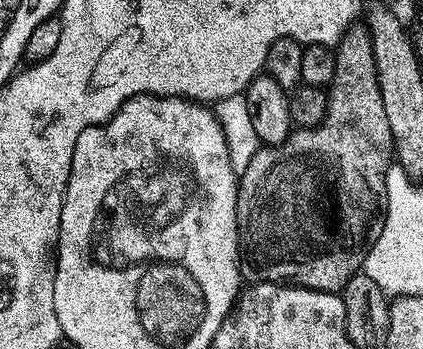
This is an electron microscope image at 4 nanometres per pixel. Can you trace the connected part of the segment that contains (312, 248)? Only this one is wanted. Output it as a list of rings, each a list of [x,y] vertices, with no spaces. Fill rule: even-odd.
[[[351,25],[346,31],[346,35],[336,45],[334,51],[336,57],[336,77],[332,77],[328,88],[329,99],[327,101],[327,115],[324,117],[321,126],[312,128],[302,128],[291,130],[290,136],[287,137],[282,143],[279,143],[277,147],[267,147],[265,145],[259,146],[256,157],[252,157],[252,161],[248,161],[248,169],[244,169],[244,173],[238,180],[238,204],[236,205],[236,221],[238,222],[238,272],[241,273],[243,280],[247,284],[253,285],[256,283],[281,283],[283,285],[289,285],[292,287],[307,287],[313,291],[333,291],[335,293],[341,292],[345,287],[346,282],[351,277],[359,274],[363,270],[366,262],[366,255],[372,249],[372,245],[376,241],[376,237],[380,237],[380,229],[384,229],[386,224],[386,210],[388,209],[388,189],[386,188],[386,170],[392,165],[392,158],[394,154],[394,145],[392,130],[388,127],[387,114],[384,113],[384,102],[381,101],[380,85],[377,84],[376,65],[374,64],[374,58],[372,57],[372,41],[370,40],[370,34],[366,32],[365,26]]]

